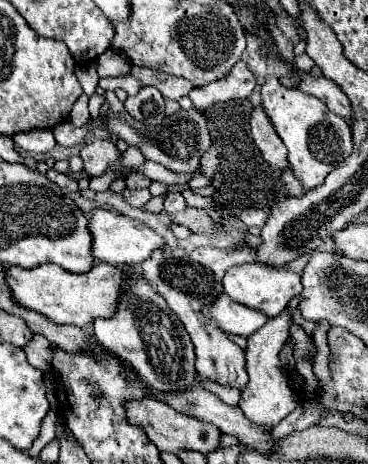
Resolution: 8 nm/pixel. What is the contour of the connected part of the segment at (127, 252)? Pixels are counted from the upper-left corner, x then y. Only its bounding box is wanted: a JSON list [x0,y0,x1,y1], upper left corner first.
[88,209,164,267]

